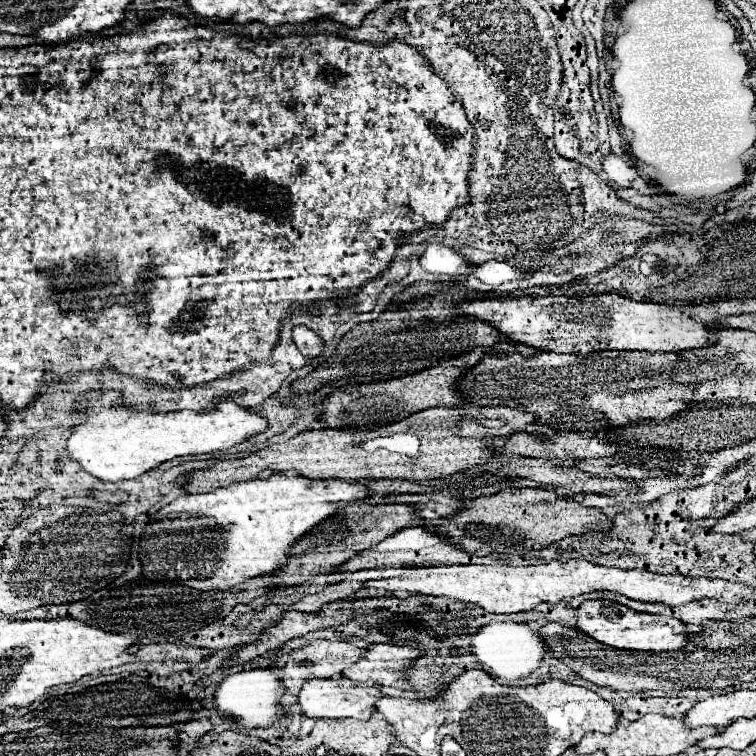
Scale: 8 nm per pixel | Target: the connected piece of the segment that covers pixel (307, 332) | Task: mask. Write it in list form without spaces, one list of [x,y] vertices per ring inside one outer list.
[[[297,324],[297,326],[293,326],[291,332],[293,332],[293,342],[303,352],[305,358],[315,358],[323,352],[323,340],[311,328]]]

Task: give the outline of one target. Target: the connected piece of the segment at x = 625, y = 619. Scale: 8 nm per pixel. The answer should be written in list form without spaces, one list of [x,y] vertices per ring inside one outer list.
[[[585,600],[577,608],[577,628],[605,646],[623,648],[623,650],[645,650],[645,652],[679,650],[687,646],[687,636],[695,630],[693,626],[687,626],[675,618],[663,614],[635,612],[611,600]]]

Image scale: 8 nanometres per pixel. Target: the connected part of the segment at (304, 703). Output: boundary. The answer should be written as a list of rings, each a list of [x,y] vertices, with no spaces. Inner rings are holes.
[[[345,678],[307,680],[297,694],[297,706],[301,708],[301,714],[309,718],[369,718],[379,696],[381,692],[377,688],[361,688]]]

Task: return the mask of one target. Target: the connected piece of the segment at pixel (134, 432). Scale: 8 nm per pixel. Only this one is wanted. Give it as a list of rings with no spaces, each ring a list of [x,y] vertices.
[[[99,388],[99,390],[89,390],[89,392],[85,392],[85,394],[81,394],[77,400],[75,400],[75,412],[73,412],[73,418],[87,418],[87,428],[89,428],[89,432],[91,432],[91,436],[85,436],[85,432],[79,432],[77,430],[77,434],[83,434],[81,438],[79,438],[79,446],[81,446],[81,458],[79,458],[79,464],[83,466],[83,470],[85,472],[89,472],[89,474],[93,474],[93,476],[97,476],[99,480],[103,480],[103,482],[119,482],[119,480],[127,480],[127,478],[137,478],[137,476],[141,476],[143,472],[147,472],[147,470],[151,470],[151,468],[155,468],[155,466],[159,466],[161,462],[165,462],[165,460],[173,460],[173,458],[177,458],[177,456],[189,456],[189,454],[209,454],[209,452],[221,452],[221,450],[227,450],[227,448],[231,448],[233,444],[237,444],[237,442],[241,442],[241,440],[245,440],[247,436],[253,436],[253,434],[259,434],[259,432],[263,432],[265,428],[267,428],[267,420],[265,418],[261,418],[259,414],[253,414],[253,412],[249,412],[249,410],[245,410],[245,408],[241,408],[241,406],[237,406],[235,402],[219,402],[219,406],[215,406],[215,408],[209,408],[207,412],[193,412],[193,410],[179,410],[179,412],[169,412],[169,414],[159,414],[157,410],[139,410],[139,408],[129,408],[129,406],[125,406],[125,404],[121,404],[121,396],[119,396],[119,392],[117,390],[103,390],[103,388]]]

